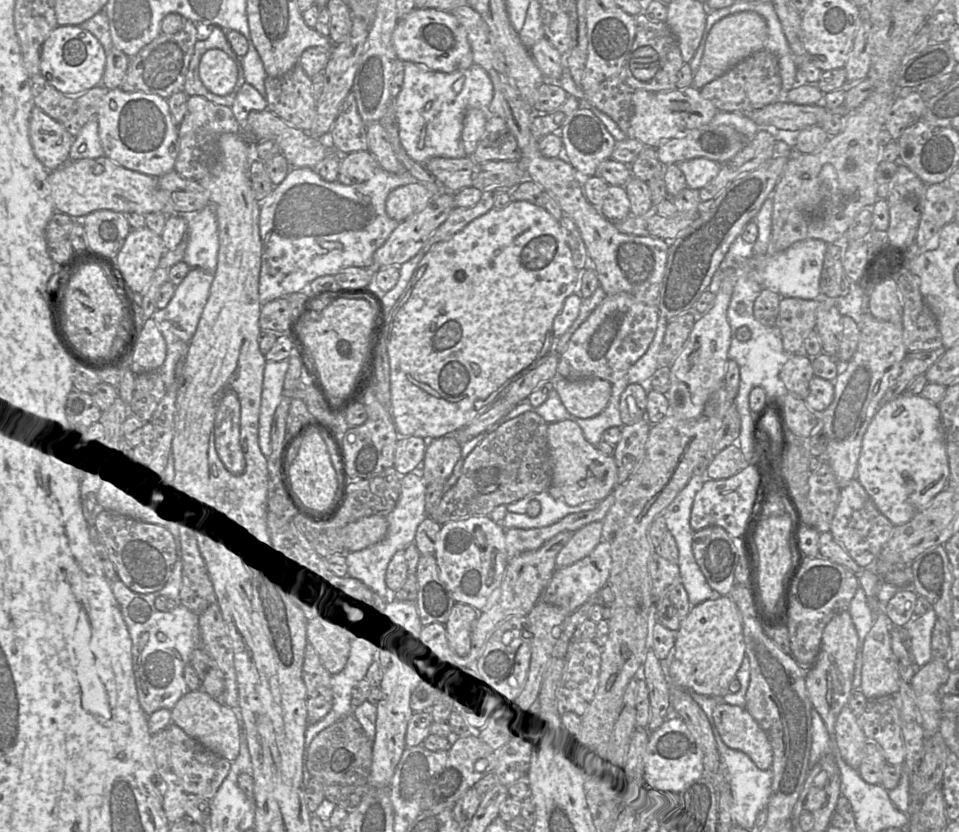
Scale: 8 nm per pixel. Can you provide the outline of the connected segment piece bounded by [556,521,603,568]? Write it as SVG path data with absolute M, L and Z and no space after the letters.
M602 521L592 522L575 531L556 557L556 567L563 568L588 556L602 541Z

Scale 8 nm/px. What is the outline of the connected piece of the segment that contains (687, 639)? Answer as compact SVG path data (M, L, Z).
M727 596L708 599L693 605L676 632L673 661L668 667L672 685L688 688L705 696L722 696L729 693L729 685L736 677L746 657L741 613Z

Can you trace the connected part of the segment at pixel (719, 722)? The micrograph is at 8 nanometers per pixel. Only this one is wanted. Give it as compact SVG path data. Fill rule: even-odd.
M726 703L715 707L713 718L726 746L744 752L761 770L773 764L773 749L766 732L745 707Z

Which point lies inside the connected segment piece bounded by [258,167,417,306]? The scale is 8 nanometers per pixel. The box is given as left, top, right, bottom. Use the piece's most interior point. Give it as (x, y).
(309, 227)

